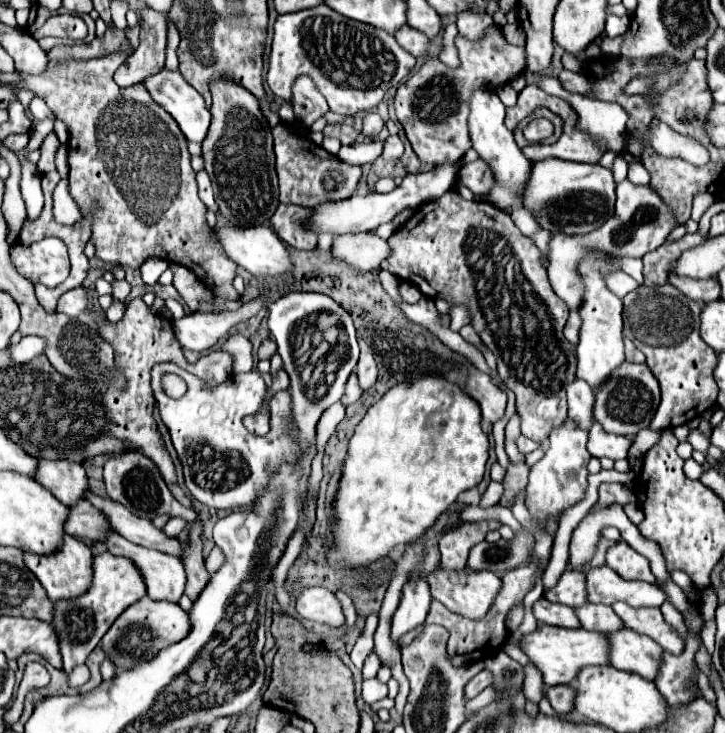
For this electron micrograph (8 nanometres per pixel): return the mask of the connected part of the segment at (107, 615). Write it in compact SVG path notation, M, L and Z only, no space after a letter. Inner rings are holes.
M109 551L97 555L93 559L91 589L81 597L55 603L55 619L51 625L57 629L57 635L59 635L63 669L67 673L71 673L77 665L85 663L87 657L91 655L91 651L99 645L101 637L107 633L107 629L113 625L113 621L121 615L121 611L125 611L129 605L133 605L135 601L139 601L145 595L147 595L145 579L131 559L113 555Z

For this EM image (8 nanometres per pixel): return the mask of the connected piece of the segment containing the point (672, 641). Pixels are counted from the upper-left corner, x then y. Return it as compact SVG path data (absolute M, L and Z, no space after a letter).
M615 603L613 611L623 619L625 627L651 637L657 641L667 653L681 655L685 649L685 641L679 637L679 633L663 619L661 609L657 607L631 607L625 603Z

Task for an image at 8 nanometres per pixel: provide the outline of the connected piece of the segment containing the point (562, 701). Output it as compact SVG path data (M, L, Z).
M555 685L547 689L547 697L551 701L551 707L557 715L567 715L575 709L575 697L577 689L571 685Z

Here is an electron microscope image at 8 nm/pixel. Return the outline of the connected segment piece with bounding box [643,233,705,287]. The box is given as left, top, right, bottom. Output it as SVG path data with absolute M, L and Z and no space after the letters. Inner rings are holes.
M693 233L693 235L681 237L679 241L663 243L655 251L647 253L643 257L643 263L645 263L645 271L643 271L645 281L643 281L643 285L649 285L649 287L665 285L667 277L669 277L669 271L673 269L673 263L681 257L681 253L687 251L687 249L693 249L695 245L701 245L703 241L705 241L703 235Z

